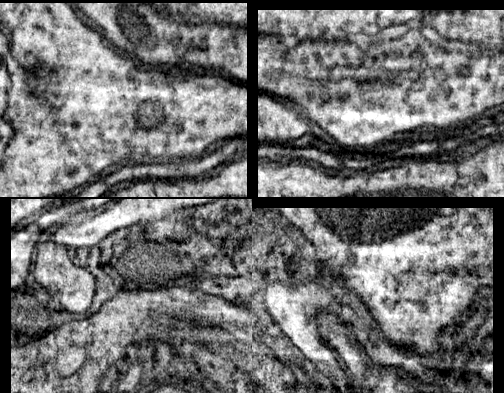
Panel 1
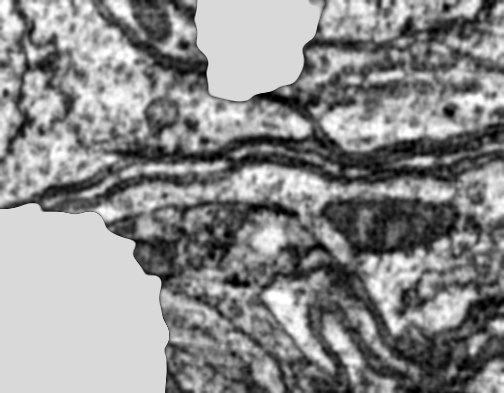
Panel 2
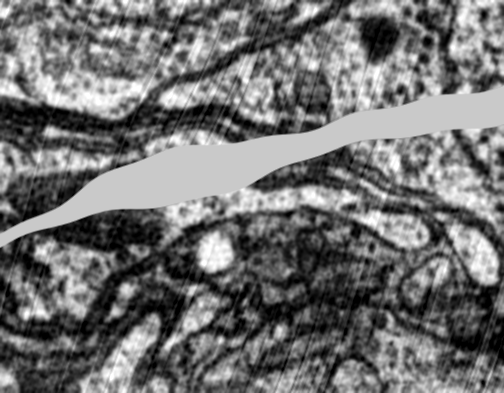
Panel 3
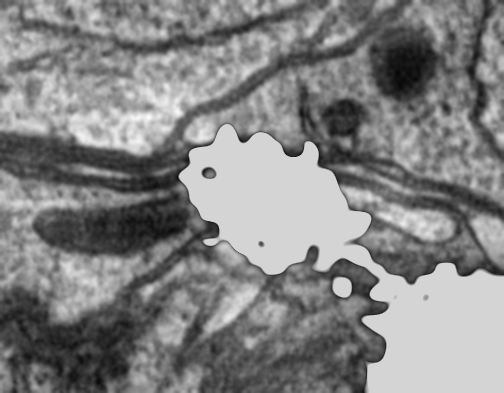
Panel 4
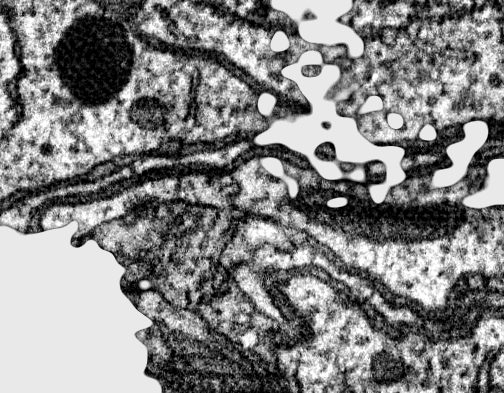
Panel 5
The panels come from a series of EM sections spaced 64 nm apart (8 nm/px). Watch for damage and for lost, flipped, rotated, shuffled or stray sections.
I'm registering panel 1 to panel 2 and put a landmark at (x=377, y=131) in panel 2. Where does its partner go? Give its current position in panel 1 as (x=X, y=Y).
(x=374, y=122)

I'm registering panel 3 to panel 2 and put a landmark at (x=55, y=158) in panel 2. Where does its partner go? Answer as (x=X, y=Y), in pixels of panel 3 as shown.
(x=424, y=167)

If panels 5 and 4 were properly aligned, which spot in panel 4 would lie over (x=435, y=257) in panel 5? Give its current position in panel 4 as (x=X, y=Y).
(x=65, y=265)

